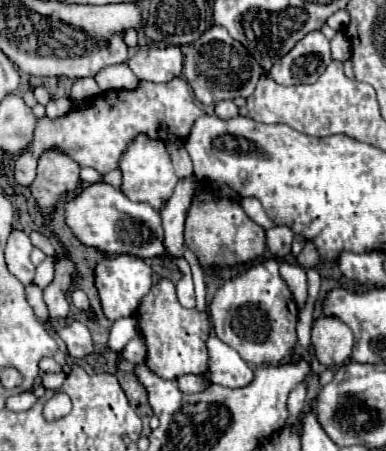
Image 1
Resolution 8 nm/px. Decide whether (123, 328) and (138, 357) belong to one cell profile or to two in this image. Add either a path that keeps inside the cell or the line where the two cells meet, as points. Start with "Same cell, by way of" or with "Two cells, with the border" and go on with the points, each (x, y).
Two cells, with the border (122, 352), (122, 350), (125, 348), (125, 345), (127, 345), (127, 343), (140, 332)

